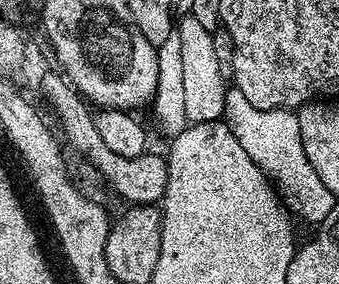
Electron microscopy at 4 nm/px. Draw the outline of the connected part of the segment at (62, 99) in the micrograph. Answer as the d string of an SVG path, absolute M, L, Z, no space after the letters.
M61 72L50 73L42 81L42 93L46 96L48 104L54 108L58 121L62 124L62 131L70 140L71 145L82 157L87 157L96 168L102 172L102 177L123 197L130 201L131 206L154 205L161 202L166 196L168 187L168 167L166 157L163 154L147 151L139 157L124 159L124 155L115 155L111 149L102 141L96 131L94 113L85 97L66 80Z

